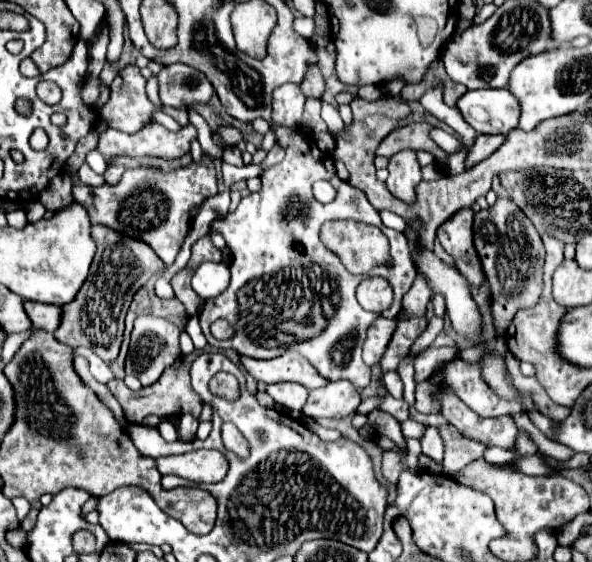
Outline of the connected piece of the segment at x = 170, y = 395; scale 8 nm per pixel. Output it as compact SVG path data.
M193 351L191 355L181 355L177 359L177 363L173 363L171 367L167 367L161 375L161 379L149 387L143 387L139 391L131 391L121 379L113 379L107 383L109 391L113 391L113 397L119 399L125 419L131 423L141 423L143 417L147 415L157 415L157 417L181 417L185 413L193 415L195 419L199 419L201 413L201 397L195 391L187 391L187 377L189 377L189 369L193 359L199 355L201 351Z

